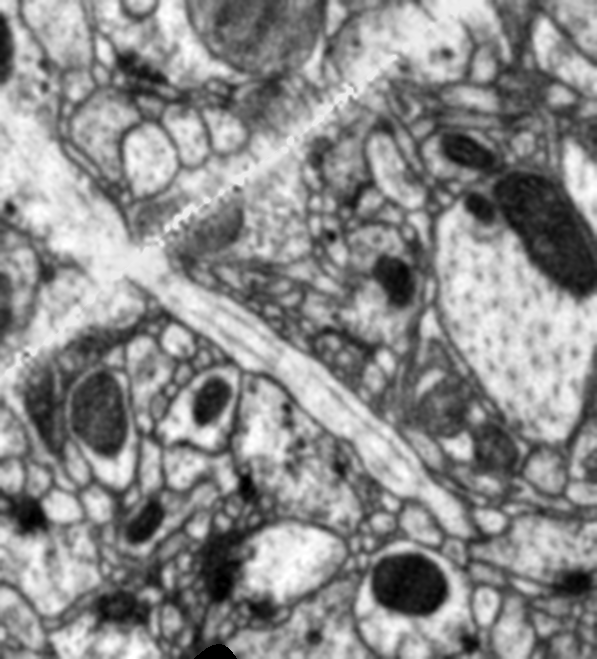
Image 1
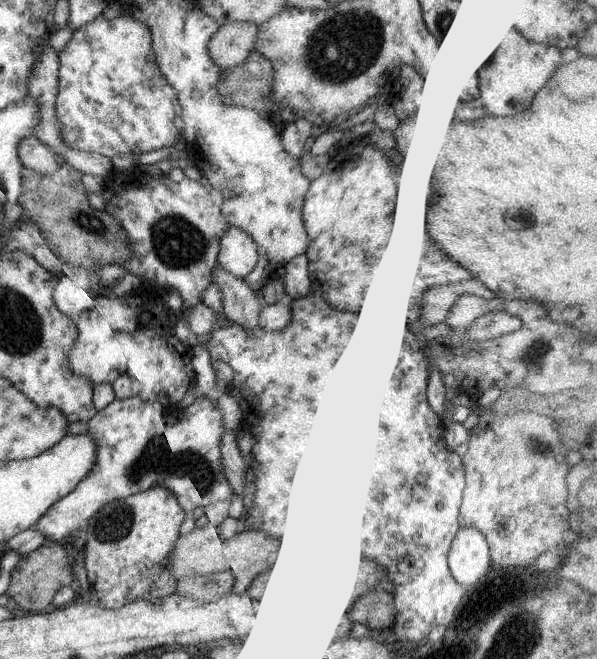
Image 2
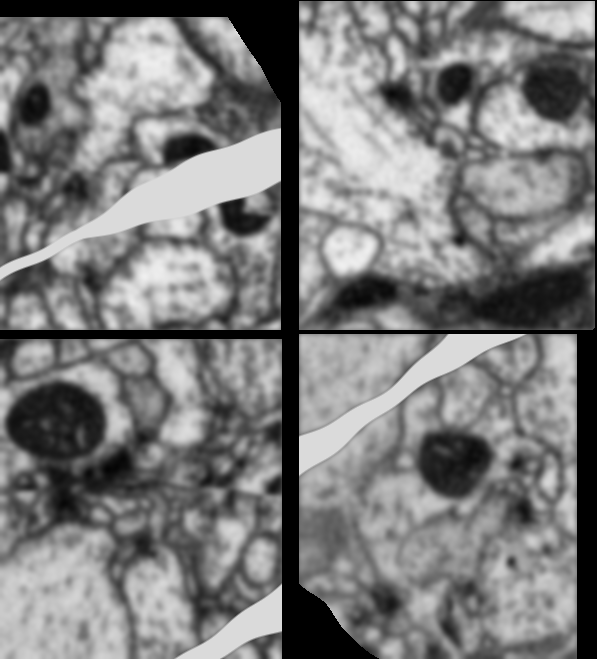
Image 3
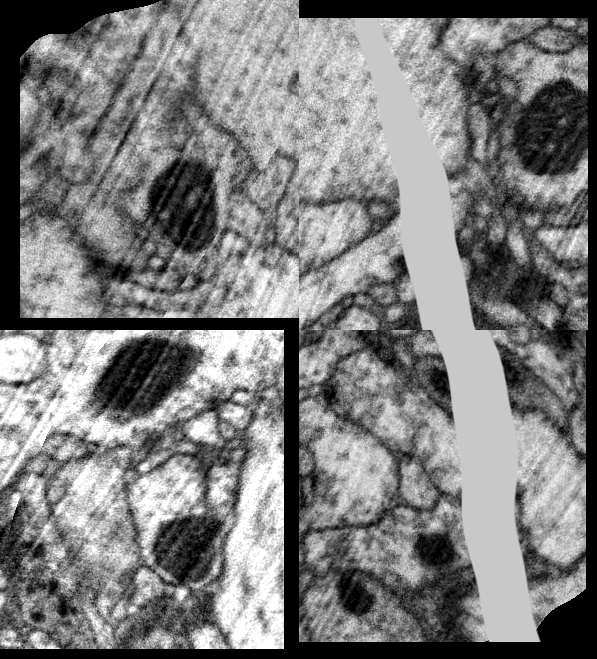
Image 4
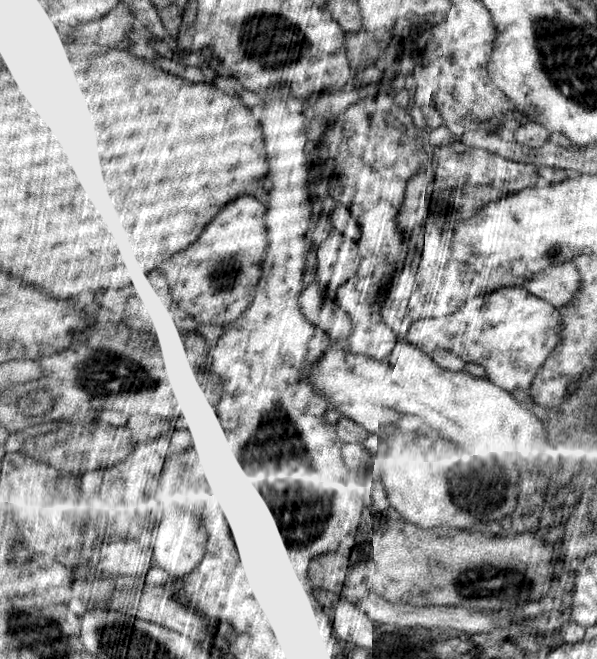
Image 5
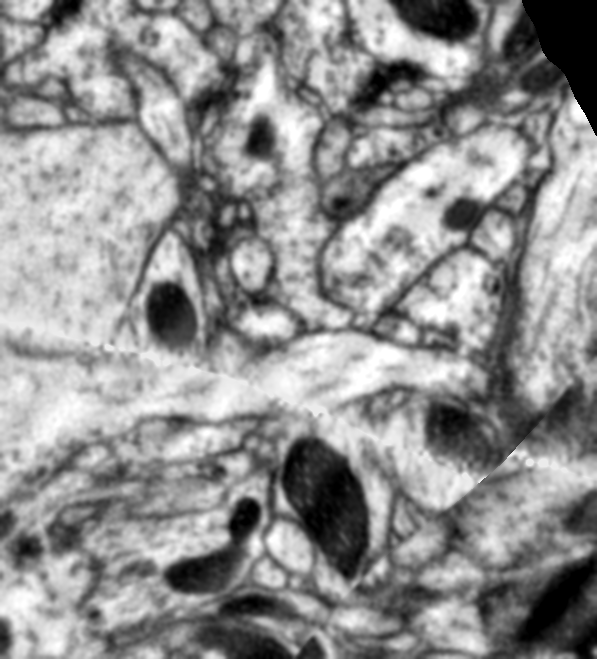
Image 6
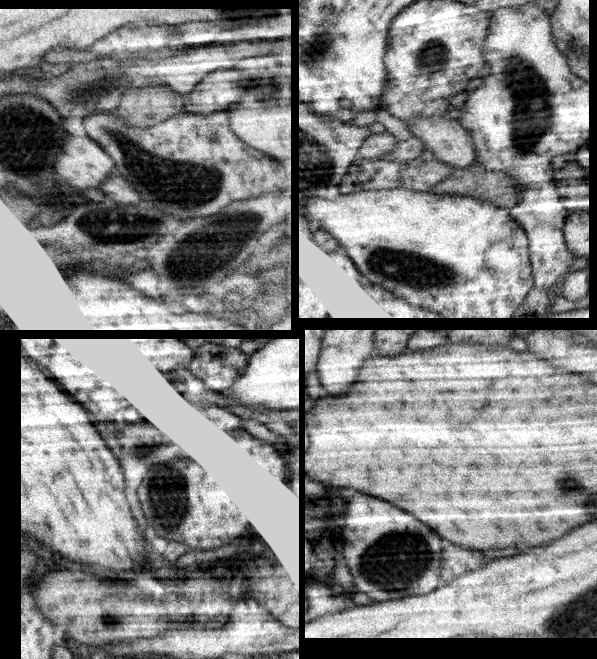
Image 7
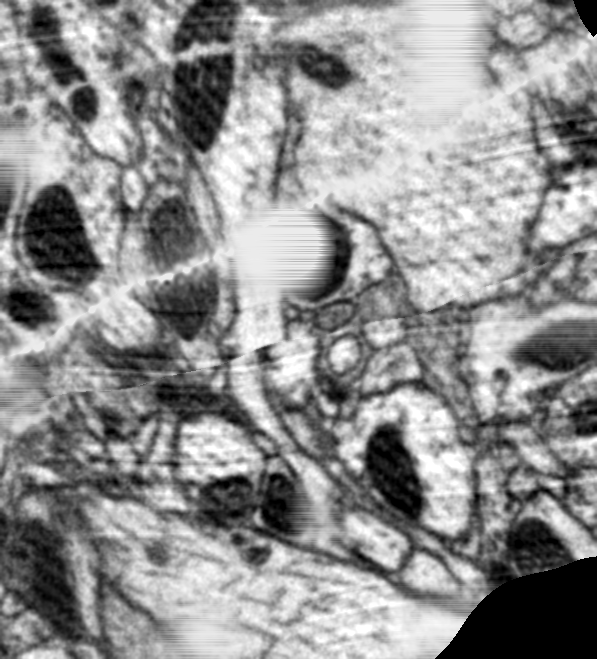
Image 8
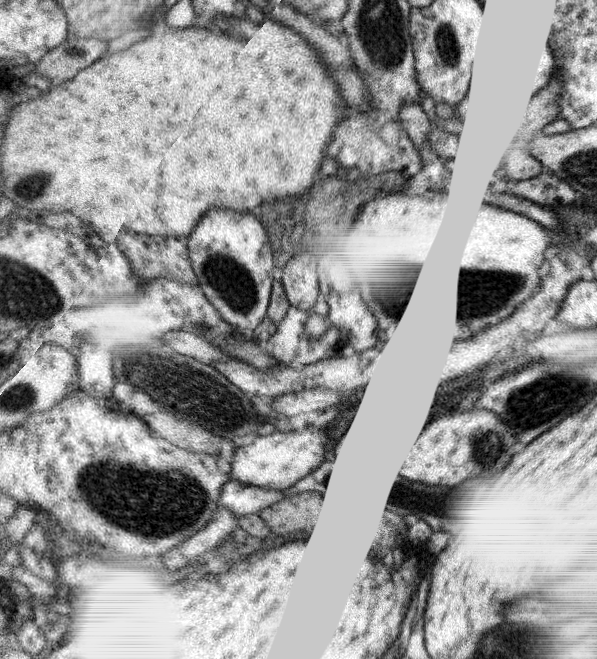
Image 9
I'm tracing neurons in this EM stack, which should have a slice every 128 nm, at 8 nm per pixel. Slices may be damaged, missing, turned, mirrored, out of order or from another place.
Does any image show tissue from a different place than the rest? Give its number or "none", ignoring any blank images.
1

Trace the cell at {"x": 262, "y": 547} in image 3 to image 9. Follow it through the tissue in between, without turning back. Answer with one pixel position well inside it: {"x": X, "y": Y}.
{"x": 303, "y": 283}

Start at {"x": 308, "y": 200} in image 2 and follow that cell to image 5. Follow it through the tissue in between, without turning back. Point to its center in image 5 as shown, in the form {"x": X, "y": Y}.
{"x": 215, "y": 280}

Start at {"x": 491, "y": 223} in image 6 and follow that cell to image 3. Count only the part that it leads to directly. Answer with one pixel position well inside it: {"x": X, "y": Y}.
{"x": 185, "y": 222}

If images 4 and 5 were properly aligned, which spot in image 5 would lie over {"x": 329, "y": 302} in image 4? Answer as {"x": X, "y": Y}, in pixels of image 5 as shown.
{"x": 296, "y": 265}

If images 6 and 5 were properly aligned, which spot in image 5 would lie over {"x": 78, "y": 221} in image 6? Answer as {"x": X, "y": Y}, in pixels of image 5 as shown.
{"x": 150, "y": 163}

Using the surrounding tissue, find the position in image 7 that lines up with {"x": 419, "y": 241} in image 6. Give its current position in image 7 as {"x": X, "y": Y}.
{"x": 430, "y": 264}

